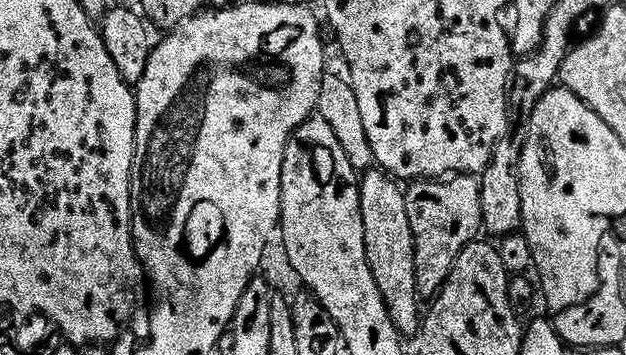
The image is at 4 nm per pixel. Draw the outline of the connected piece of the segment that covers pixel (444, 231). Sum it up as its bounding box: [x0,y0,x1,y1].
[406,174,484,294]

